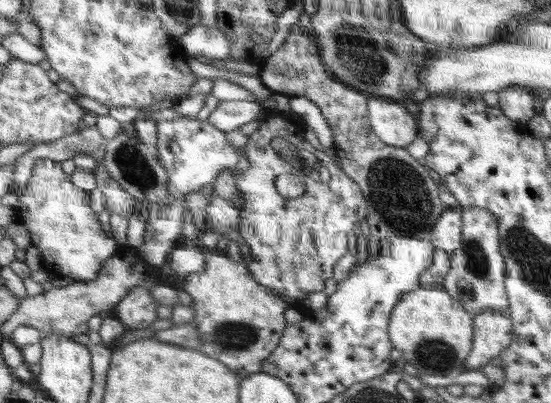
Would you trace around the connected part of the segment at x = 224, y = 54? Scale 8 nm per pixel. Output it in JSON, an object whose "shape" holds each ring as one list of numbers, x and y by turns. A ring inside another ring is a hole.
{"shape":[[193,26,177,38,177,41,188,56,201,57,208,61,230,57,230,41,215,26]]}

